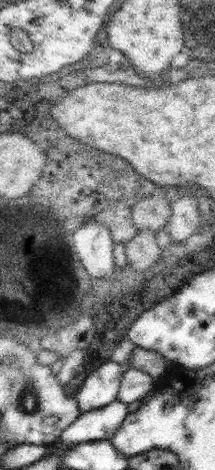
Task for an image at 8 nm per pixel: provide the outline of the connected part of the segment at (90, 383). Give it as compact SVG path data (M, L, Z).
M109 360L101 364L97 370L93 370L89 376L83 376L77 382L77 392L73 396L79 412L85 414L89 410L99 410L117 400L123 372L123 366Z

